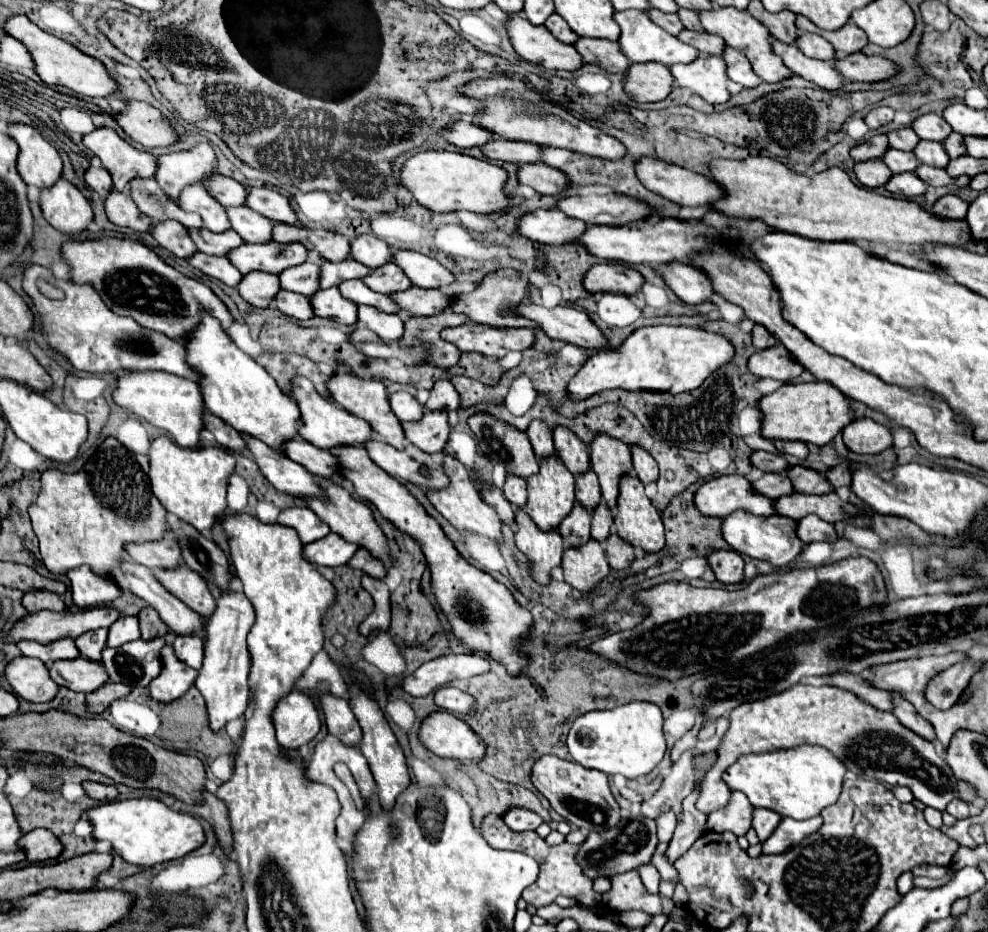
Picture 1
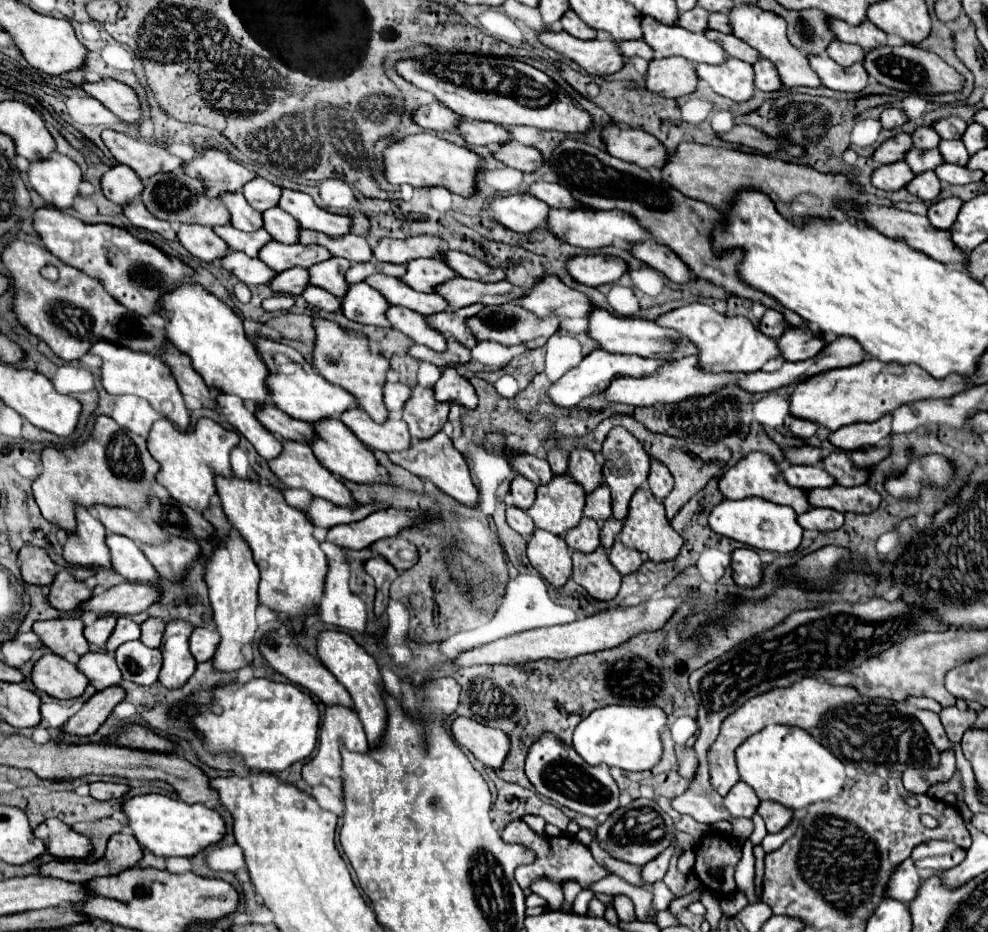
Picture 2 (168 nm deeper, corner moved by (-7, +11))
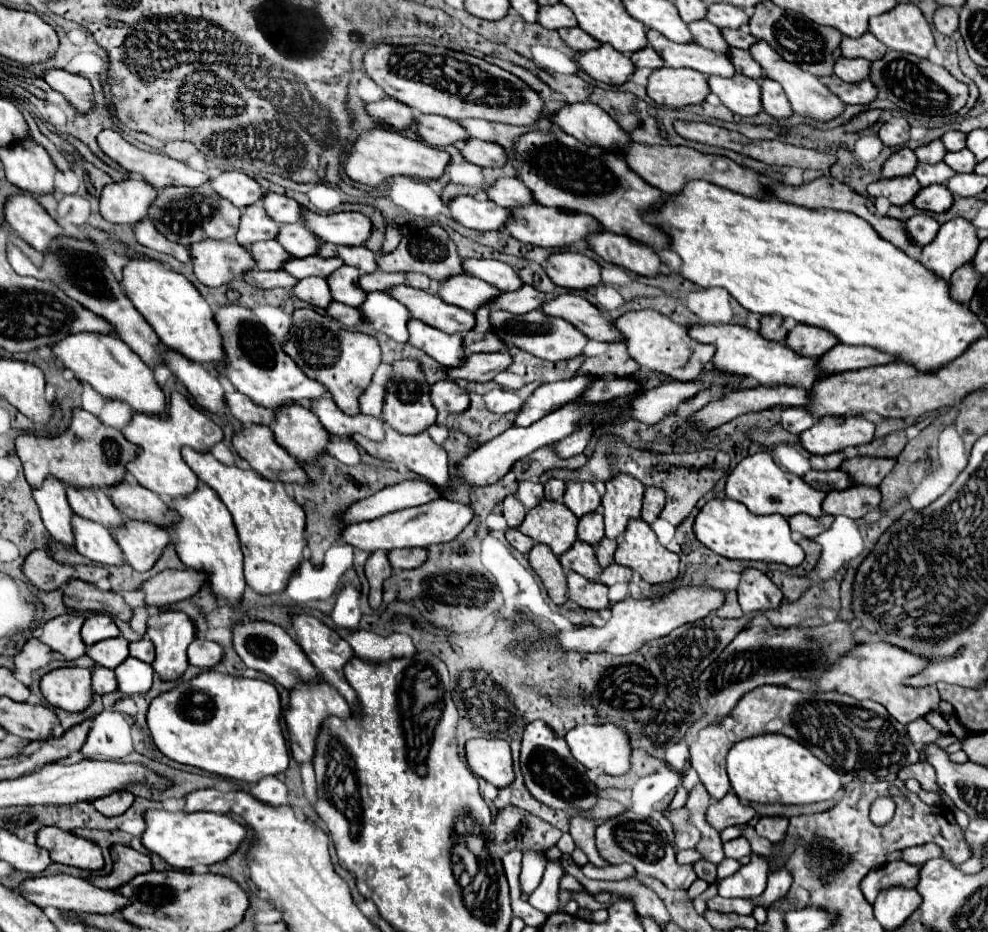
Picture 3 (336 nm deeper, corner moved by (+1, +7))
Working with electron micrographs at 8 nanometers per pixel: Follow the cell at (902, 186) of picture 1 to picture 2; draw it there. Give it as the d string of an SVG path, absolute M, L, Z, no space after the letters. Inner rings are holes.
M923 172L923 174L917 174L917 176L909 182L907 190L909 190L913 196L921 198L923 202L933 202L933 200L939 196L939 192L941 192L941 180L937 178L935 172Z

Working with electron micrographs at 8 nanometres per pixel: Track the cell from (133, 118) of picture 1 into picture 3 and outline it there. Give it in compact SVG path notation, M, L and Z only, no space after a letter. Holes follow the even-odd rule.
M49 70L49 72L45 72L43 80L53 90L61 92L81 112L89 114L95 108L93 86L91 86L91 82L87 78L77 76L77 74L69 74L65 70Z

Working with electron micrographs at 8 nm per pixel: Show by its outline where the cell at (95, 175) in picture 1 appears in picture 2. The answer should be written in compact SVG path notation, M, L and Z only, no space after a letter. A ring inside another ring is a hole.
M123 164L113 166L101 178L101 186L103 186L105 196L121 208L133 202L135 198L139 198L143 192L143 182L139 180L139 176L135 176L135 172Z

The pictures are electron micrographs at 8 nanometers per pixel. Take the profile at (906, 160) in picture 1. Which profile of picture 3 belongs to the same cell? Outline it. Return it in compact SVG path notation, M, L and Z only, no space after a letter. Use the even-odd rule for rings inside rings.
M939 162L939 164L917 164L915 170L913 170L913 176L919 180L921 186L945 184L953 174L955 172L945 162Z

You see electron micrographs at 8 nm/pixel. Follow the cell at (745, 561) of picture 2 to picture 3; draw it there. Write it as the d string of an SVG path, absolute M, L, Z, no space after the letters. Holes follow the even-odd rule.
M745 568L741 572L737 594L743 614L749 614L753 610L769 610L783 602L783 594L779 592L779 588L755 568Z

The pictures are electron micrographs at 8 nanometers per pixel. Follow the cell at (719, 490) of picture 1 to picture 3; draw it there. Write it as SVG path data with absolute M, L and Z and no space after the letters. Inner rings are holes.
M757 452L753 456L743 458L727 476L725 482L725 496L731 500L737 500L745 504L753 514L781 514L785 518L795 514L809 514L819 518L821 502L825 498L825 492L819 492L811 486L807 486L801 476L795 476L791 472L781 470L769 452Z

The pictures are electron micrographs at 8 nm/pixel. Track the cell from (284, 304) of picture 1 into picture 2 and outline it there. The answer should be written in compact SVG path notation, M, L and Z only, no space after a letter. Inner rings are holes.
M307 286L305 292L301 294L309 304L321 308L321 310L327 310L327 312L339 312L341 310L341 304L339 304L339 298L337 296L331 296L331 292L323 290L323 288L317 288L317 286Z

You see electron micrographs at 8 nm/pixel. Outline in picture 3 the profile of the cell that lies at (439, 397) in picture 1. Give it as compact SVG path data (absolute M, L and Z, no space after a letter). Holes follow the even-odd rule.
M441 380L431 386L431 402L437 412L463 412L469 408L469 394L453 380Z

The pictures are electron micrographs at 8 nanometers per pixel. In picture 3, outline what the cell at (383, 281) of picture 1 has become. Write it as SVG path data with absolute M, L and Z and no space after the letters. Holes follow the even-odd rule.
M467 274L449 276L445 280L439 280L437 284L439 284L437 296L441 300L471 312L475 312L487 300L493 300L495 296L499 296L499 290L495 286Z

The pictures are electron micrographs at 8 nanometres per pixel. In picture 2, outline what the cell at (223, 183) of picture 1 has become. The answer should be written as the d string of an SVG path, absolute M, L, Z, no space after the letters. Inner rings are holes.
M265 178L251 180L251 182L247 182L245 188L243 188L245 198L247 198L249 204L251 204L253 208L257 208L259 212L265 212L267 208L277 206L277 202L279 202L279 192L281 192L281 188L279 188L277 184L271 184L271 182L265 180Z

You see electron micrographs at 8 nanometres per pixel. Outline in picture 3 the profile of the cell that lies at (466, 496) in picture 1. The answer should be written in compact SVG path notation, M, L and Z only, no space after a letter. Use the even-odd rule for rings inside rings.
M387 430L387 436L385 436L383 442L373 442L373 440L367 440L363 436L353 436L353 438L371 456L375 456L379 460L385 460L385 462L393 462L393 464L403 464L411 472L423 476L425 480L429 480L437 488L447 488L451 484L451 474L449 474L449 464L447 464L447 452L441 446L437 446L427 432L415 434L415 436L403 436L403 434L395 432L395 430Z

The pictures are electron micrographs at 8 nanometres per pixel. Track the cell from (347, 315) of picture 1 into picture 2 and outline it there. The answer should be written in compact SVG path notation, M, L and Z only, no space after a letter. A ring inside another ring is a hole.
M365 282L351 284L349 292L343 296L343 314L349 320L361 324L391 328L391 322L385 316L389 306L391 304L387 302L387 298Z

